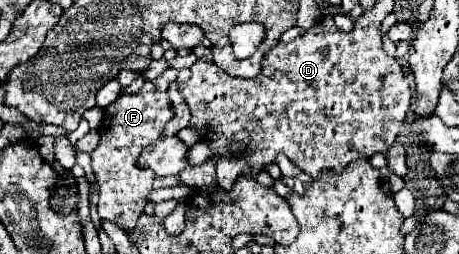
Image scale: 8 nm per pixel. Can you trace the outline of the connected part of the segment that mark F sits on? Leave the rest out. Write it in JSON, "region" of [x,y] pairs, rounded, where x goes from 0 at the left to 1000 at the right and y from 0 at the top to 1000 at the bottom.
{"region":[[[362,272],[349,303],[318,319],[305,366],[296,374],[261,374],[244,413],[231,421],[227,469],[214,500],[222,547],[218,571],[196,602],[200,665],[209,713],[218,728],[218,791],[214,846],[227,870],[257,886],[270,917],[288,909],[301,854],[309,846],[322,768],[331,752],[331,720],[340,689],[322,665],[296,657],[296,626],[309,587],[331,571],[353,539],[353,508],[379,461],[366,390],[366,335],[388,303],[383,272]]]}

